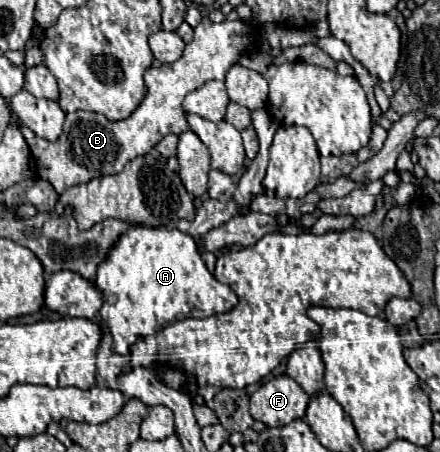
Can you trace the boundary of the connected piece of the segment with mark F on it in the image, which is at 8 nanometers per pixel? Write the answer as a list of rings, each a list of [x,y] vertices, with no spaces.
[[[281,375],[251,395],[251,415],[267,427],[281,427],[289,421],[303,419],[310,399],[289,375]]]

